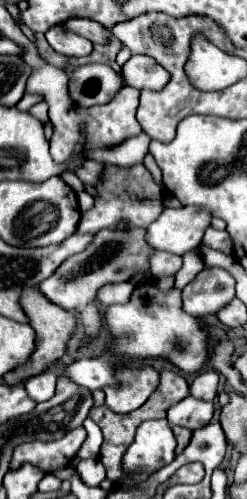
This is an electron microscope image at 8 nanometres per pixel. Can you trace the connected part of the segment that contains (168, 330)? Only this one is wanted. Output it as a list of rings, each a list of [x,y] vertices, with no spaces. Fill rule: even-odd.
[[[151,280],[143,288],[137,286],[127,304],[109,306],[105,316],[109,330],[115,336],[115,352],[121,356],[131,356],[139,360],[163,356],[185,372],[201,370],[201,366],[209,358],[209,342],[205,330],[201,328],[201,320],[193,320],[193,316],[181,310],[181,292],[175,288],[169,294],[163,294]],[[141,298],[147,300],[147,308],[141,308]]]

